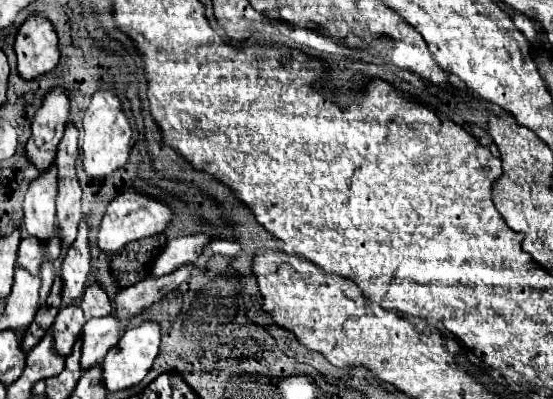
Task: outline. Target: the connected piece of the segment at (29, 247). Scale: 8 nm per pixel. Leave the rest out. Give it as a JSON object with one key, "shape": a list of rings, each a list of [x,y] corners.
{"shape":[[[58,235],[46,243],[36,241],[36,237],[26,237],[20,241],[16,265],[26,269],[28,273],[38,275],[40,273],[40,261],[44,261],[44,257],[48,257],[48,261],[54,261],[58,255],[60,255],[60,237]]]}

